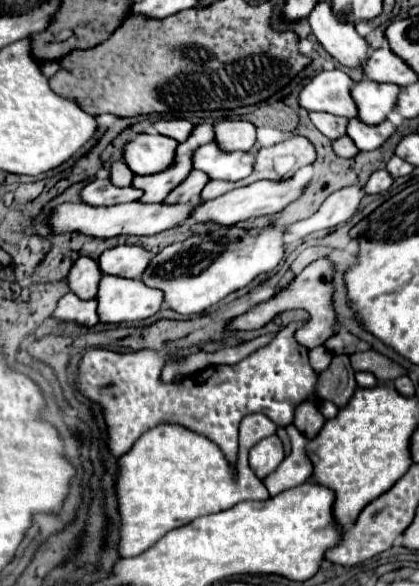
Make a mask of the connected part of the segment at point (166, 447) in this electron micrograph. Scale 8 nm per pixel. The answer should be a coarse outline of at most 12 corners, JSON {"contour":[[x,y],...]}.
{"contour":[[268,416],[220,448],[156,426],[120,458],[120,558],[270,494],[248,464]]}

